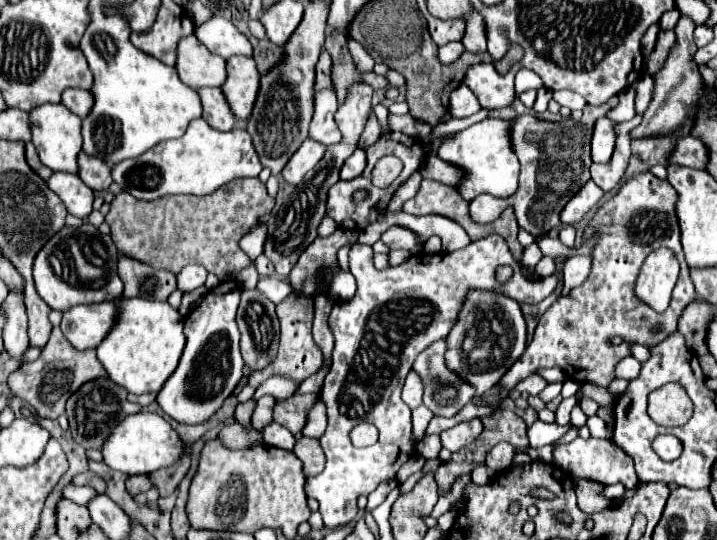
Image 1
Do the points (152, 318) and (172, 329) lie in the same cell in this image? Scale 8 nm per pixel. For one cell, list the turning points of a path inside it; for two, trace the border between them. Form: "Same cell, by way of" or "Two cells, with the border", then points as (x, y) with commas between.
Same cell, by way of (161, 324)

